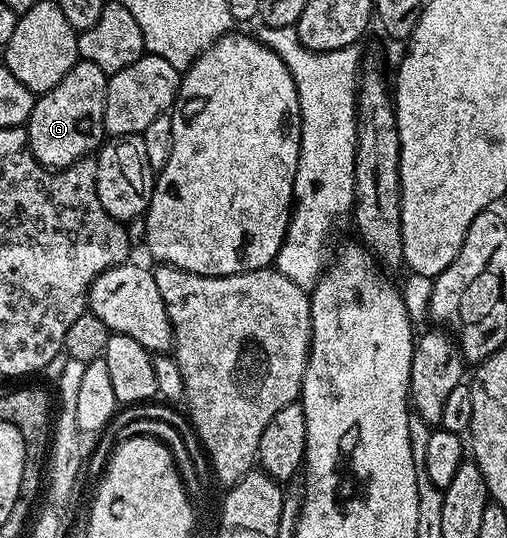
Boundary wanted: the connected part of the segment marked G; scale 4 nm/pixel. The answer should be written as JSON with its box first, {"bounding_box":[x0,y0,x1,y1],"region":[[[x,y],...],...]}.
{"bounding_box":[26,59,109,170],"region":[[[79,59],[58,86],[37,99],[26,125],[28,148],[37,162],[53,170],[65,168],[91,157],[99,149],[106,139],[104,111],[108,77],[109,73],[94,66],[94,62]]]}

